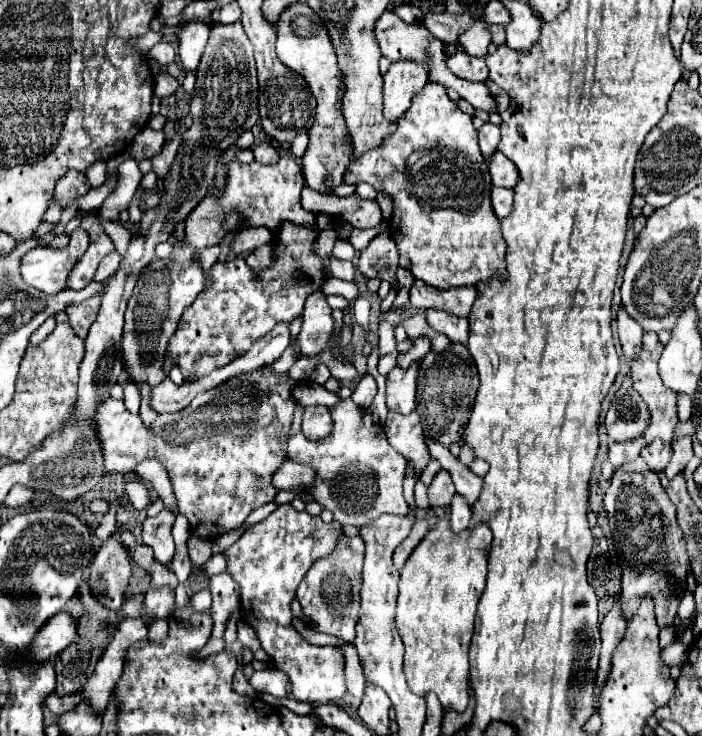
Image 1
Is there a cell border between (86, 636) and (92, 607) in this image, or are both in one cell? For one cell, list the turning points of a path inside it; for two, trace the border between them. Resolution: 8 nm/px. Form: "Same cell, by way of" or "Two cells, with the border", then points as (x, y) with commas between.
Same cell, by way of (92, 622)

